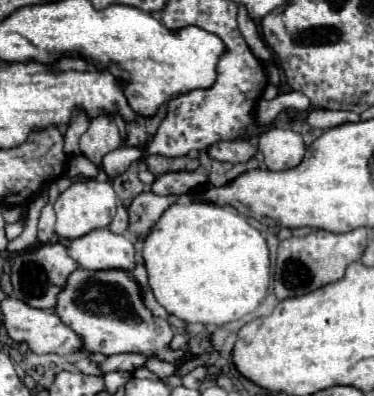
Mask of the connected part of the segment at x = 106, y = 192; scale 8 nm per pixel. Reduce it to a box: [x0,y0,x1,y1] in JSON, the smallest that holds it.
[54,180,116,238]

